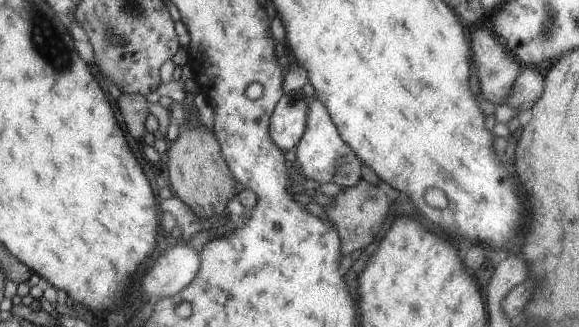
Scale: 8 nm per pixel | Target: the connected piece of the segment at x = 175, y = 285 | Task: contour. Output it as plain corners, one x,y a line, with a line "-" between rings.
181,241
158,256
146,273
146,295
167,298
182,291
200,269
200,251

